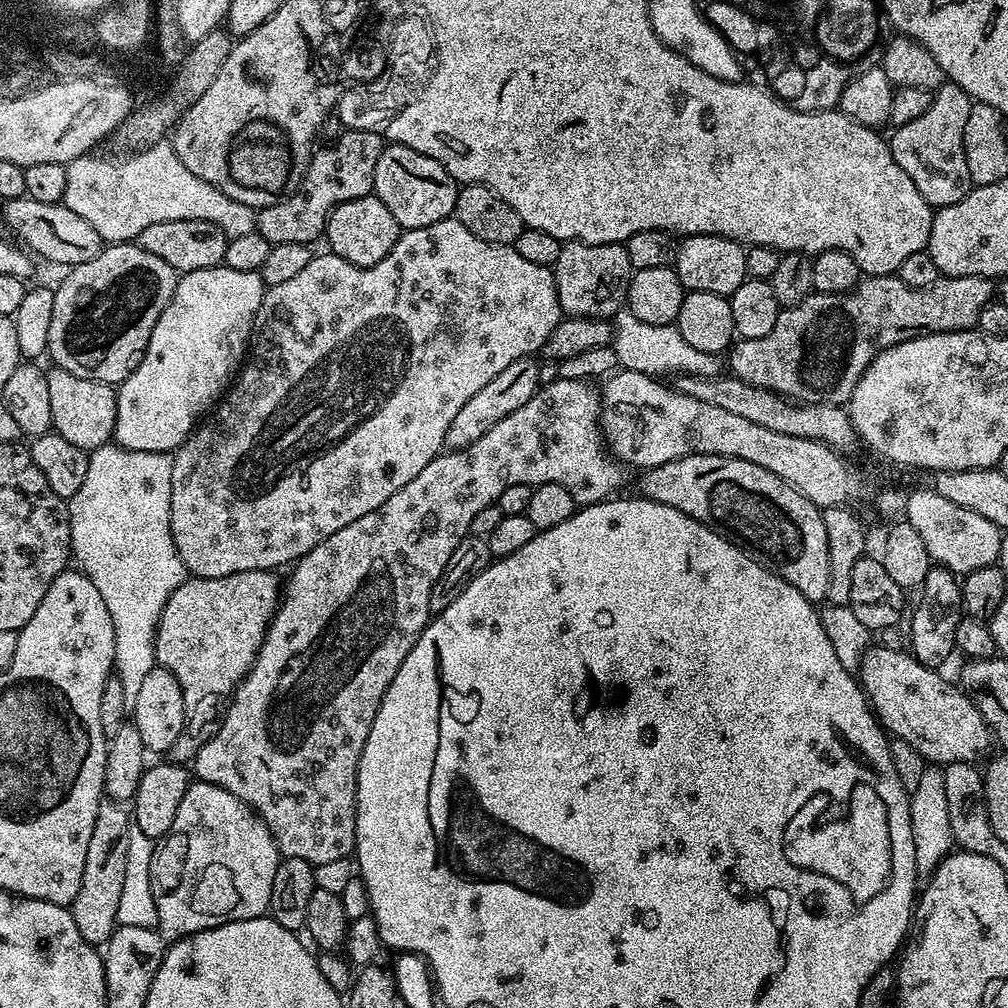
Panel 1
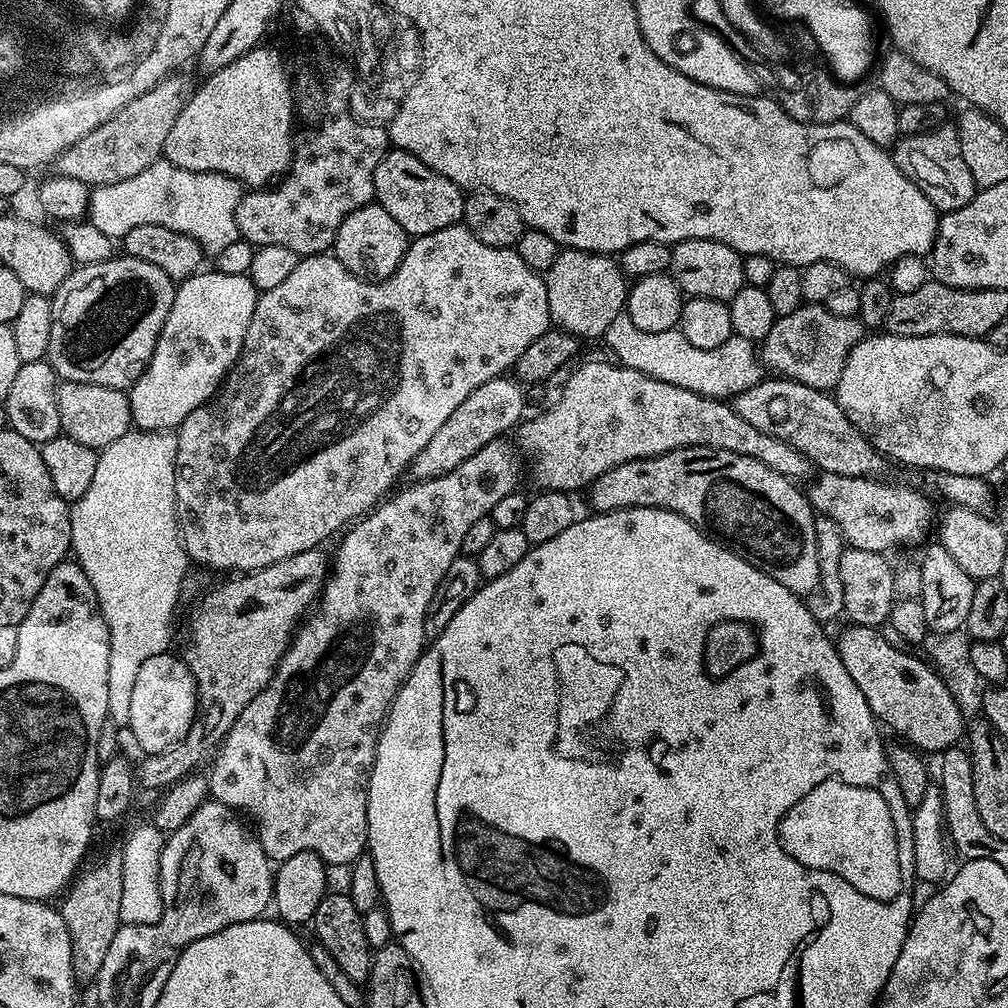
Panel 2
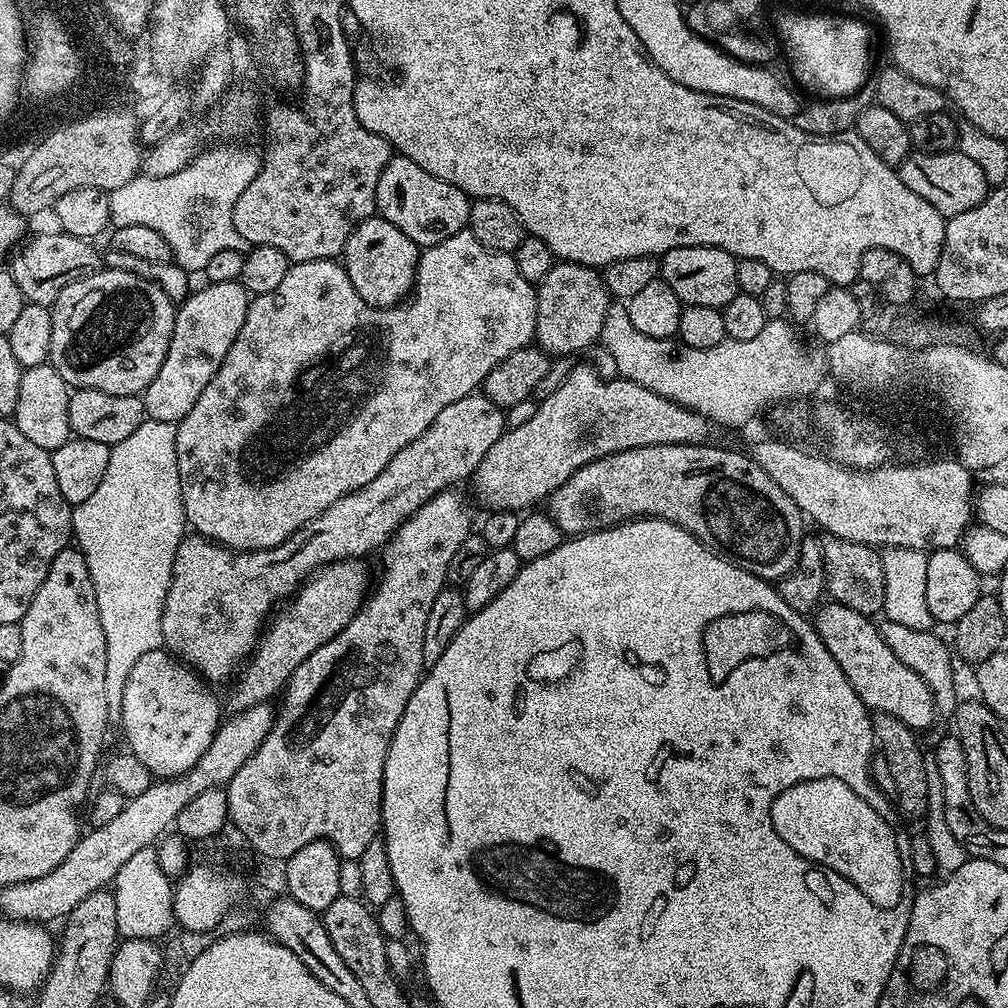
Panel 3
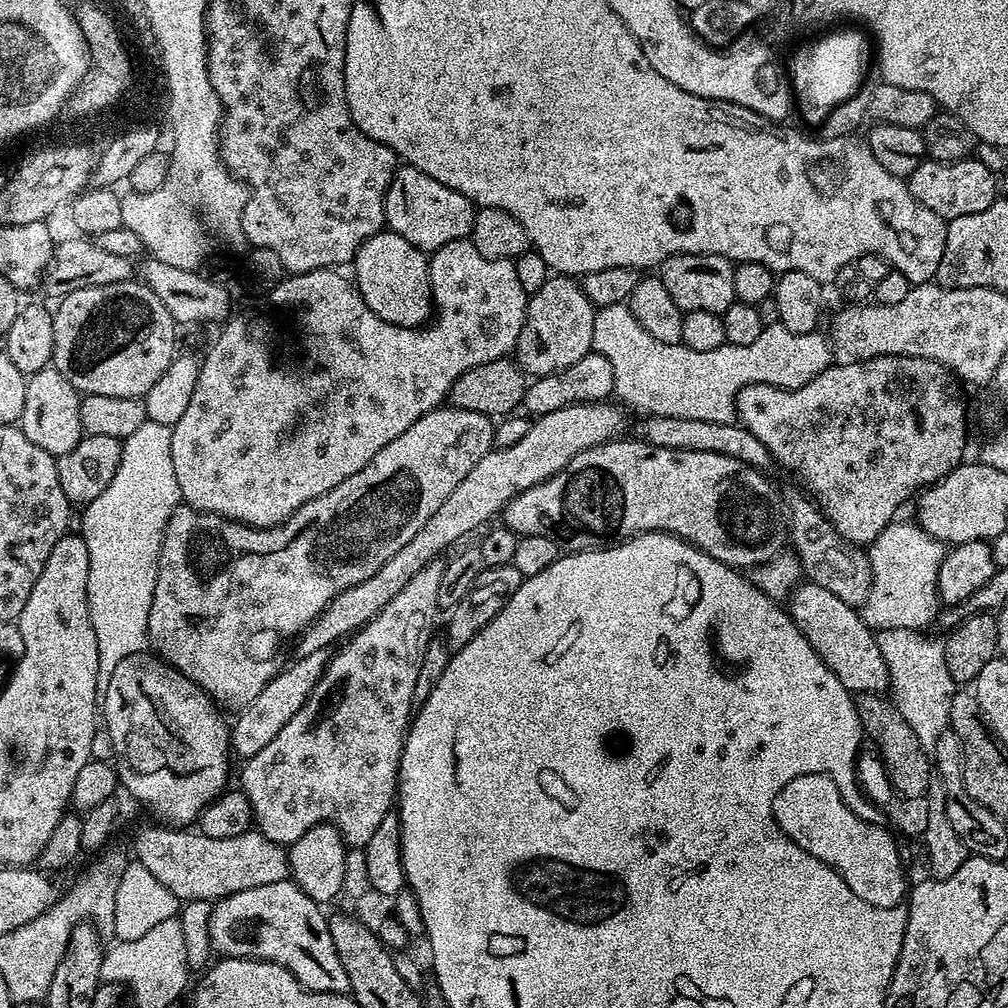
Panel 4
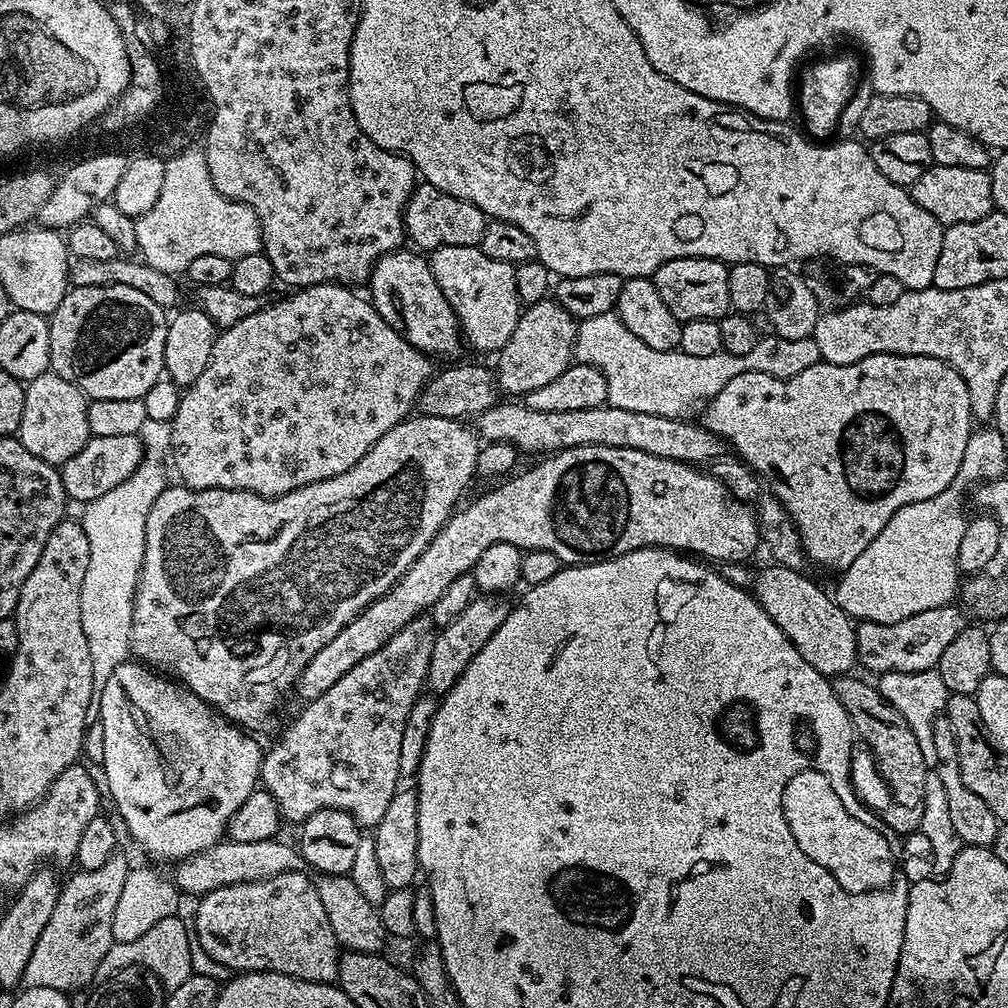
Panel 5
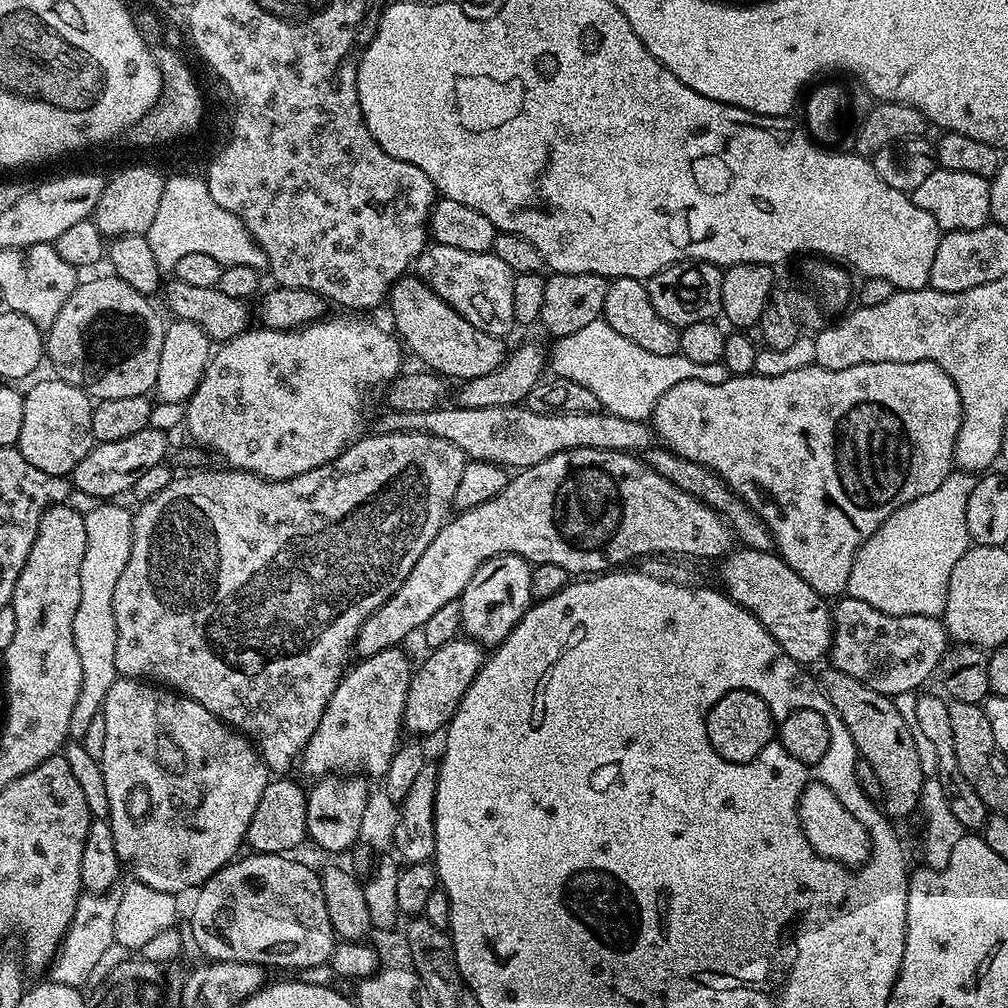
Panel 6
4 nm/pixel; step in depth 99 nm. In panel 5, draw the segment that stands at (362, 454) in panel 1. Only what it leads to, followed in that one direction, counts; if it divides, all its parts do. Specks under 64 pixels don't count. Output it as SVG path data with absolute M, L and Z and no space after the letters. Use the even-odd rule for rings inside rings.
M442 246L431 253L430 263L435 281L438 282L442 294L450 302L454 314L461 317L461 331L465 341L468 340L480 352L499 353L506 342L510 342L510 334L514 334L514 326L518 326L518 318L522 305L518 298L518 290L514 290L514 267L506 262L498 262L494 258L486 258L486 254L477 246ZM315 284L309 288L295 289L298 294L306 294L306 320L252 320L243 318L229 328L223 329L217 335L210 353L206 368L199 375L198 380L183 389L178 410L170 421L172 425L172 451L171 463L176 463L176 472L181 476L183 487L196 488L198 490L210 490L211 488L225 488L226 490L246 490L259 496L281 496L290 494L292 490L298 490L310 482L318 482L326 478L332 478L350 470L362 454L378 442L387 430L393 429L404 419L407 419L419 401L420 392L424 384L434 374L433 361L424 352L417 351L409 345L405 339L390 326L380 314L378 314L371 301L350 288L350 308L344 314L344 318L336 320L336 326L332 330L324 332L324 284ZM320 332L324 332L324 356L314 356L312 350L318 350Z

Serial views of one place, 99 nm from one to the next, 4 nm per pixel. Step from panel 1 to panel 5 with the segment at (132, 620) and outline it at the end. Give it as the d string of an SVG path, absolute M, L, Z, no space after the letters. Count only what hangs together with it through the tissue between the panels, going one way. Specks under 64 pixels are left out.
M150 420L142 422L139 434L144 444L144 461L122 482L122 486L114 486L102 498L88 501L83 526L86 530L86 542L90 542L90 566L86 569L86 578L82 582L82 631L86 634L86 643L90 646L90 667L94 670L94 689L106 686L106 678L118 670L129 659L132 650L132 611L138 578L142 570L142 558L146 550L146 514L150 514L150 506L162 494L169 483L164 473L164 460L169 459L172 451L172 425L166 420Z

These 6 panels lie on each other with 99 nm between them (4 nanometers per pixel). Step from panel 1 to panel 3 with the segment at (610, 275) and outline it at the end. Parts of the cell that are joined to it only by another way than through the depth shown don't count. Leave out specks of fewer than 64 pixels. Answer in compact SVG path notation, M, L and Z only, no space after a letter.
M558 262L542 278L536 288L536 335L535 343L553 358L568 358L575 352L587 353L599 341L602 334L602 322L606 322L606 314L610 307L608 288L604 284L603 275L597 269L585 264Z

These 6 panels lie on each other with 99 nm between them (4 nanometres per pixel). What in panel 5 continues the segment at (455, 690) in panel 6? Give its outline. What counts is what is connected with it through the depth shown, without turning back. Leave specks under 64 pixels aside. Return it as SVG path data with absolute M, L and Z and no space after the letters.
M480 594L470 602L470 606L466 606L466 610L462 610L462 614L458 614L458 618L454 618L454 622L437 631L426 681L427 687L433 693L443 694L452 689L454 682L458 682L462 670L470 666L474 654L478 654L478 650L482 650L482 646L490 642L494 630L502 626L502 622L508 616L509 607L509 601L504 601L499 595Z

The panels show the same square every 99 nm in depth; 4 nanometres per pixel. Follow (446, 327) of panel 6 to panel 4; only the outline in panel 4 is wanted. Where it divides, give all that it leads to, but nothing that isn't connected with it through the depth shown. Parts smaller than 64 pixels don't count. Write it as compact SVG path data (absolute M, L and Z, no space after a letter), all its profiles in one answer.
M391 230L376 232L356 252L354 285L370 310L394 326L419 329L434 316L432 269L429 257L402 234Z

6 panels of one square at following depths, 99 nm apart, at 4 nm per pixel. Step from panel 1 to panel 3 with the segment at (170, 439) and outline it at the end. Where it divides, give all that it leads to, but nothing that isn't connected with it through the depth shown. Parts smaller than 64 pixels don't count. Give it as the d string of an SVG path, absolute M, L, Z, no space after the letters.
M205 283L203 287L197 292L195 289L177 307L174 330L170 338L170 350L166 350L166 358L163 360L158 374L154 374L154 382L150 382L150 386L142 393L147 419L177 425L182 418L186 418L186 414L190 414L190 406L194 406L194 402L198 402L198 394L202 394L202 390L206 390L210 378L214 378L218 366L222 366L222 358L226 358L226 350L230 350L234 338L238 336L238 330L242 330L242 322L246 322L250 294L240 283Z

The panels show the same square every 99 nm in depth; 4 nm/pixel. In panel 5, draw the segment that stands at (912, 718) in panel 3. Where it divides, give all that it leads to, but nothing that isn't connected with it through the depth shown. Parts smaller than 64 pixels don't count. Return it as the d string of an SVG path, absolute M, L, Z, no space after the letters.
M773 563L772 568L757 571L754 576L754 595L757 602L774 618L774 626L794 642L798 654L814 666L823 676L847 676L857 667L856 624L851 616L838 607L804 572L795 572L783 564Z

